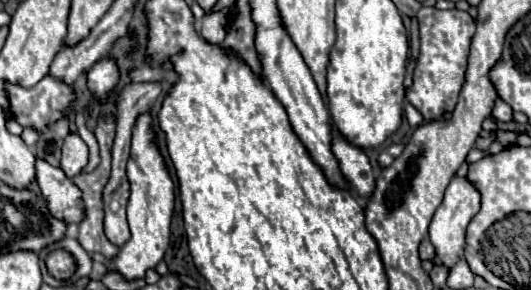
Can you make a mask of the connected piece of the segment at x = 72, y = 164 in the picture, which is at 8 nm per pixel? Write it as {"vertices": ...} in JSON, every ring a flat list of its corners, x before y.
{"vertices":[[72,129,62,147,62,171,68,179,76,177,88,163,88,145]]}

